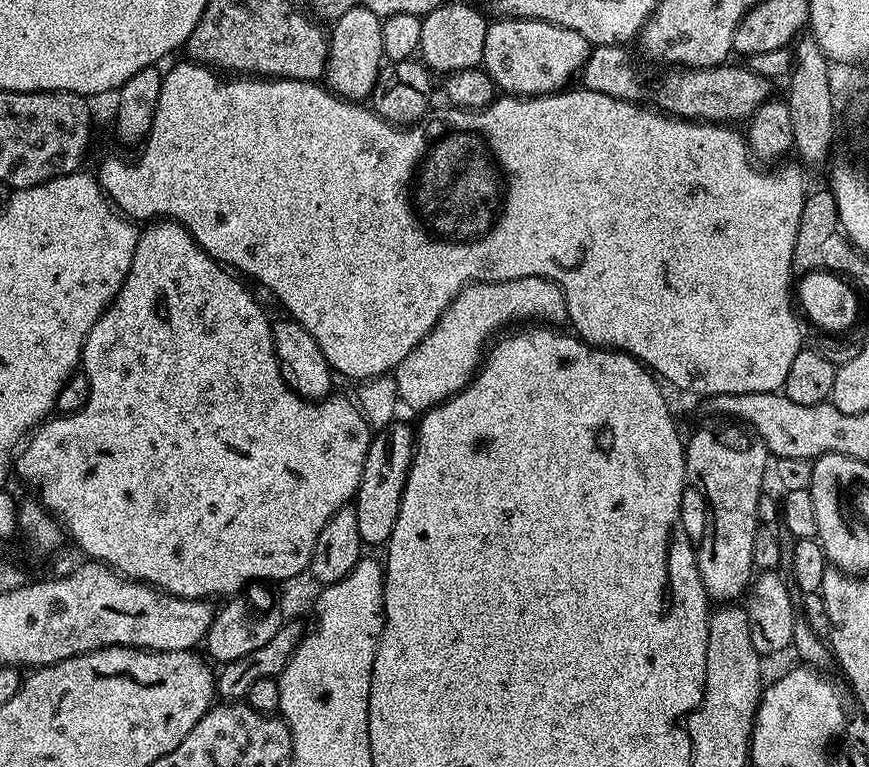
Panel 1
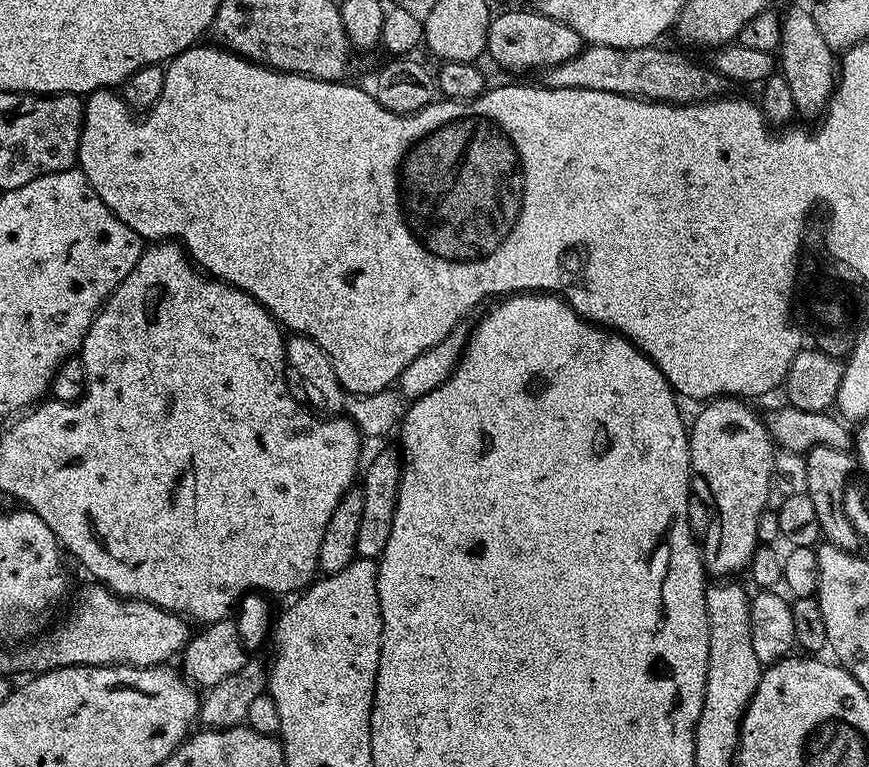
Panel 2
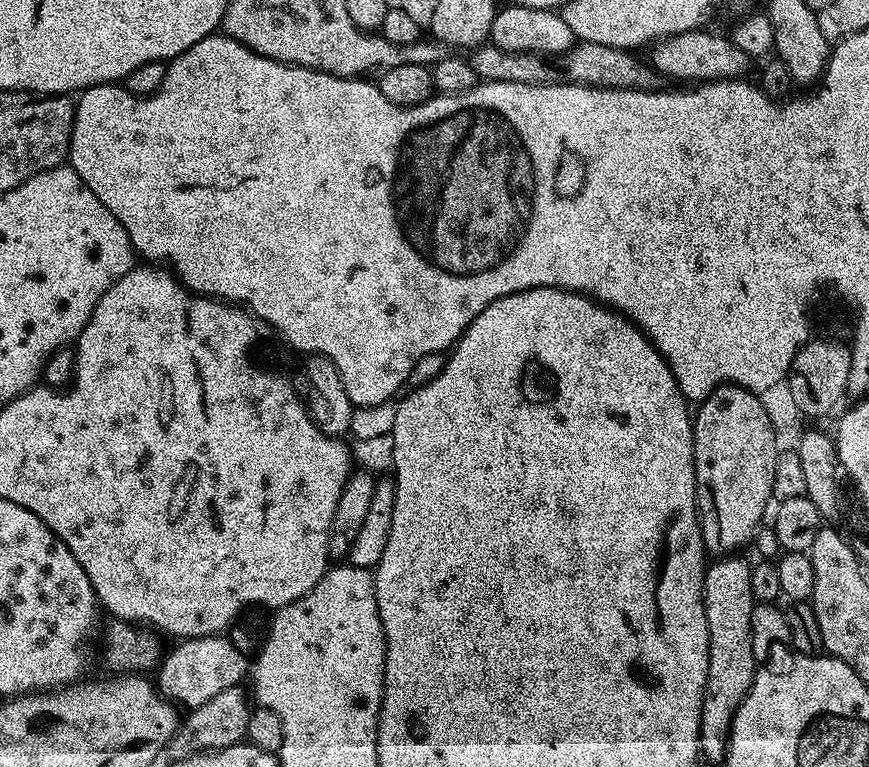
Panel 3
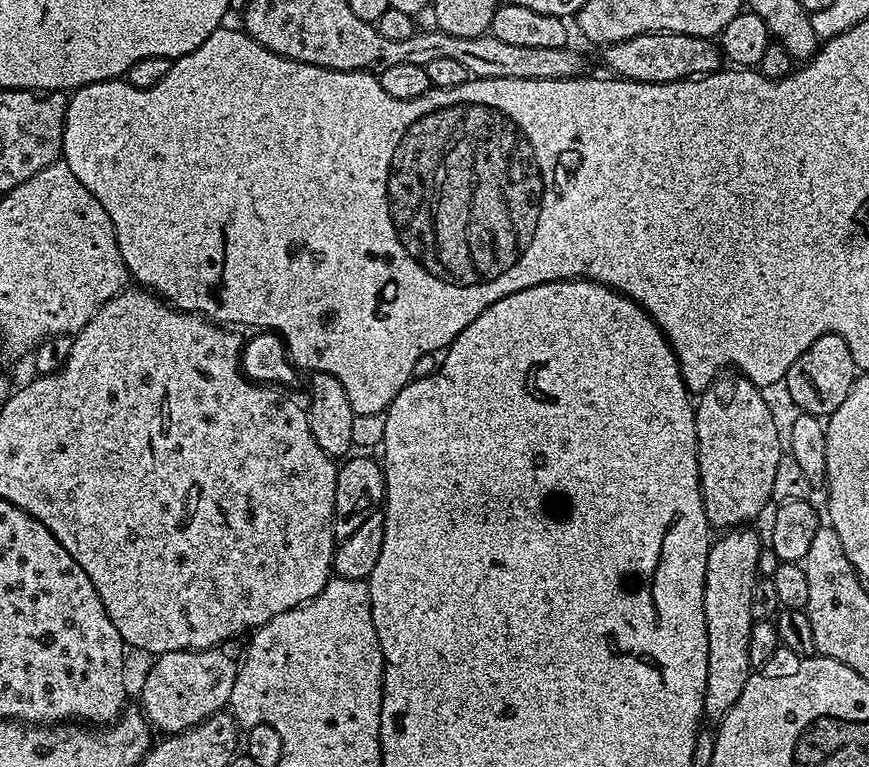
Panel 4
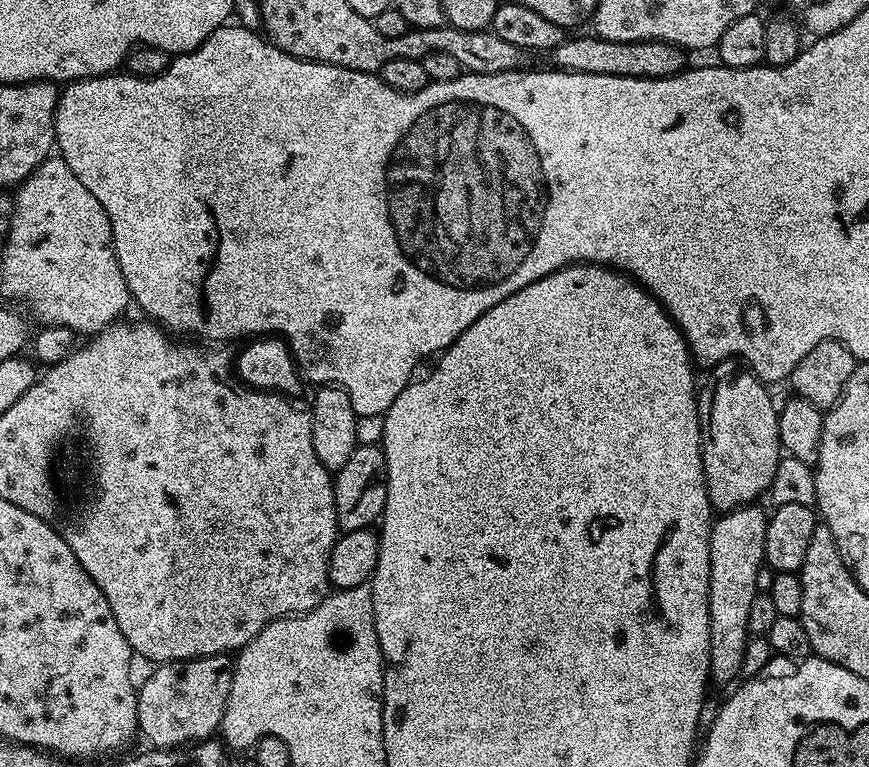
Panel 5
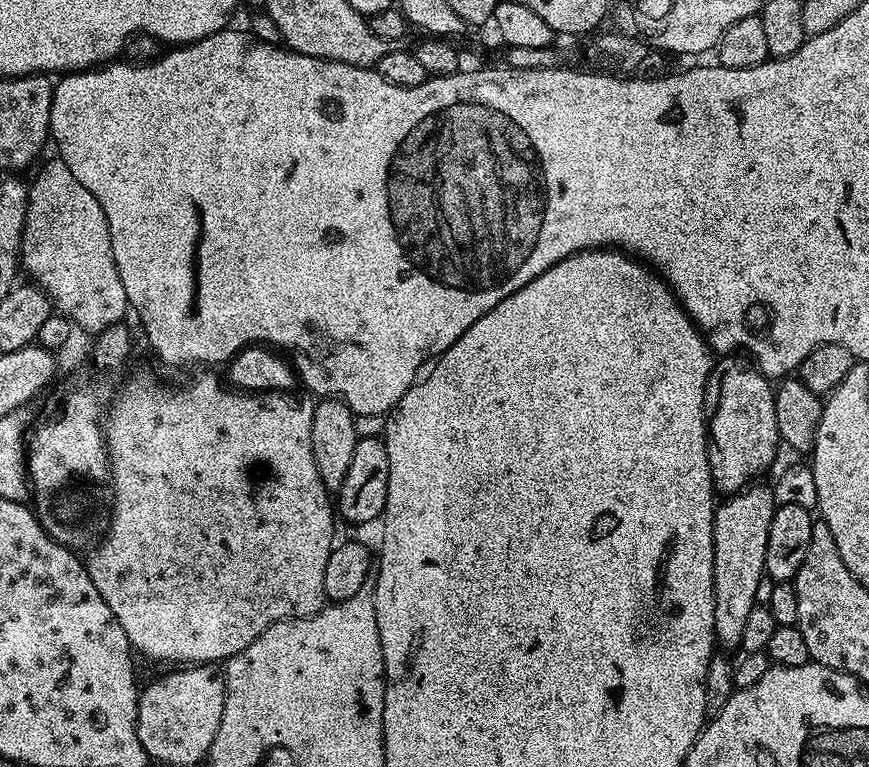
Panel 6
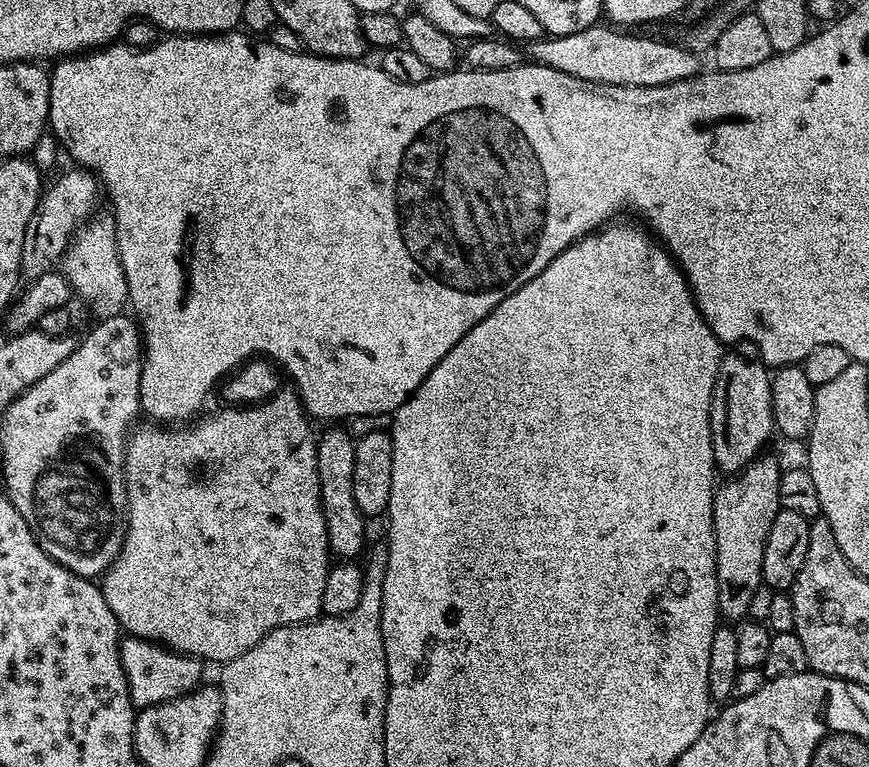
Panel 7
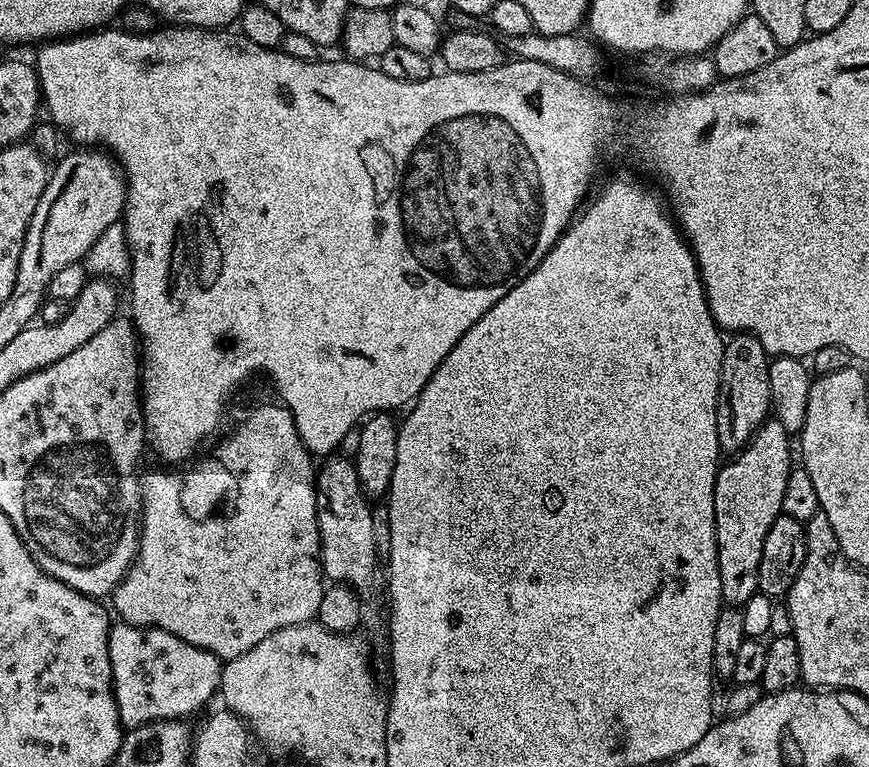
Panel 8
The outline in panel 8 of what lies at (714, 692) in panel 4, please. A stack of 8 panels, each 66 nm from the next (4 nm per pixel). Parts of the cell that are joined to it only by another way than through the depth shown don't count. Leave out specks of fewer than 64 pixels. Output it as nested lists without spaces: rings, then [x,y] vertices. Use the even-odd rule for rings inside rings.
[[[769,418],[761,424],[758,431],[748,439],[748,443],[731,457],[729,462],[721,463],[714,482],[714,518],[716,519],[716,549],[722,578],[721,601],[728,606],[743,606],[752,595],[758,592],[758,566],[762,562],[762,542],[770,534],[770,526],[782,514],[782,494],[786,491],[786,478],[790,478],[794,467],[794,444],[790,433],[782,422]]]

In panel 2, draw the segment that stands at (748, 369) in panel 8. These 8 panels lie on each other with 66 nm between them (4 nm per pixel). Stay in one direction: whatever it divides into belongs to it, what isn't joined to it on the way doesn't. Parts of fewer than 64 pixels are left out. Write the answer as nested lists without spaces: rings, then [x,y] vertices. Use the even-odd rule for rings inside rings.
[[[718,396],[703,405],[704,408],[696,416],[696,421],[691,421],[690,431],[688,433],[688,449],[690,450],[690,462],[692,463],[692,486],[695,495],[701,496],[702,499],[708,503],[708,529],[705,530],[704,536],[702,532],[702,555],[704,557],[704,566],[707,575],[712,578],[732,578],[735,572],[743,573],[748,567],[748,563],[752,560],[754,550],[758,546],[756,535],[758,534],[758,518],[764,512],[768,500],[768,488],[773,487],[772,482],[772,457],[774,455],[774,441],[772,435],[768,432],[768,425],[760,416],[751,408],[749,401],[744,398],[737,398],[735,396]]]

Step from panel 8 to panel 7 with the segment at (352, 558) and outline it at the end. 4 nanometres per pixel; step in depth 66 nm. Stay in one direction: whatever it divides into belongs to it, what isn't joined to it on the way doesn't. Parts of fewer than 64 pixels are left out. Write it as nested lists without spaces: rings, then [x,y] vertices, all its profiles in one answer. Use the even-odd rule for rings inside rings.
[[[328,426],[324,433],[319,433],[318,436],[318,443],[316,445],[316,457],[318,458],[318,482],[320,483],[320,501],[322,502],[322,510],[324,511],[324,517],[326,518],[326,530],[328,531],[328,547],[331,549],[333,553],[336,552],[338,555],[337,557],[340,558],[356,558],[356,555],[363,553],[366,548],[366,540],[364,544],[364,524],[366,524],[366,518],[364,515],[360,513],[358,510],[358,506],[354,502],[354,496],[352,494],[352,471],[354,470],[354,450],[356,449],[356,445],[354,443],[353,437],[349,435],[347,431],[344,432],[340,429],[340,426]]]

